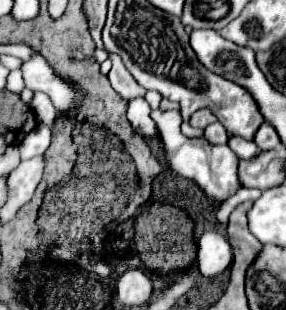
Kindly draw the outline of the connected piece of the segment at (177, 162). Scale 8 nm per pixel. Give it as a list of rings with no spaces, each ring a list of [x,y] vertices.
[[[151,110],[151,118],[157,124],[159,130],[159,138],[163,142],[165,148],[165,160],[169,164],[171,170],[175,170],[177,174],[183,174],[183,178],[193,180],[203,194],[207,196],[207,200],[211,200],[211,206],[217,210],[229,196],[233,196],[239,190],[239,180],[237,180],[237,154],[227,146],[215,146],[209,144],[205,138],[187,138],[181,134],[179,124],[181,124],[181,112],[179,110]]]

